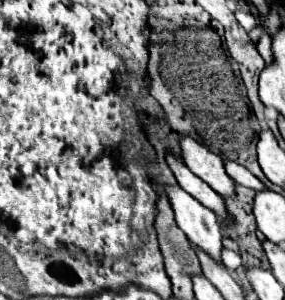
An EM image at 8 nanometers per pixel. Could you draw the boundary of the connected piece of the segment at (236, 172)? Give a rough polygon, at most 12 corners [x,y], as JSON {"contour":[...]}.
{"contour":[[225,161],[227,173],[253,191],[267,189],[249,169]]}

